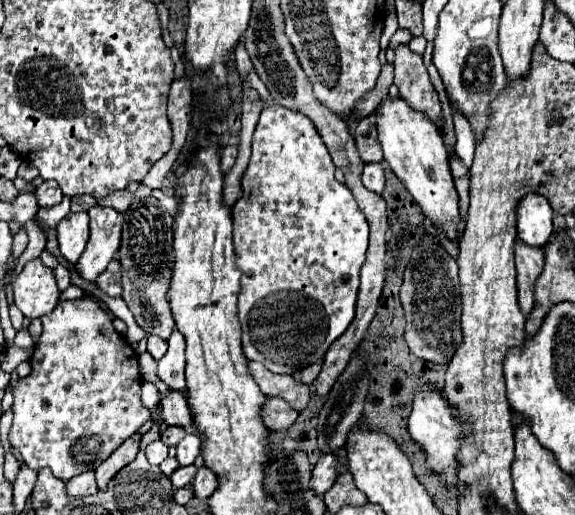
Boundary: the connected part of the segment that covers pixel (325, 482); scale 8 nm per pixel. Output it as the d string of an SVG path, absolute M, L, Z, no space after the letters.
M341 449L337 455L323 455L317 465L311 471L311 481L309 481L309 489L315 495L325 495L335 479L337 479L337 463L347 463L347 453L345 449Z

